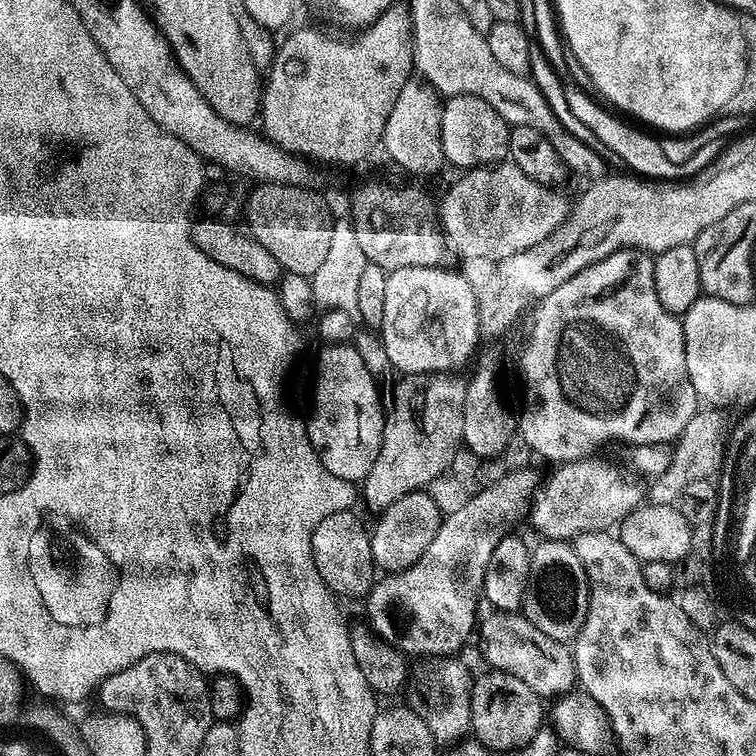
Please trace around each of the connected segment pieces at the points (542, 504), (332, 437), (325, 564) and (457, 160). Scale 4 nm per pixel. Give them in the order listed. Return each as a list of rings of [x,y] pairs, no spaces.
[[[596,458],[570,460],[553,468],[556,469],[539,485],[530,504],[530,521],[532,520],[533,526],[541,532],[539,535],[543,539],[572,542],[584,532],[602,532],[619,525],[624,517],[630,515],[633,508],[641,507],[639,486],[631,484],[618,469],[611,468],[608,464],[599,464]]]
[[[355,343],[328,344],[321,350],[316,360],[316,377],[312,380],[312,409],[306,415],[306,427],[318,458],[322,458],[322,466],[343,480],[363,482],[380,453],[386,408],[380,405],[380,392],[376,384],[377,377],[372,376]]]
[[[355,511],[335,512],[330,518],[322,518],[314,530],[312,539],[312,557],[314,566],[318,566],[318,574],[322,574],[322,582],[337,597],[367,597],[373,584],[378,579],[378,569],[372,557],[372,538],[369,525],[364,525],[356,517]]]
[[[449,96],[444,100],[442,114],[442,150],[449,165],[469,170],[501,163],[508,156],[510,126],[482,98]]]

